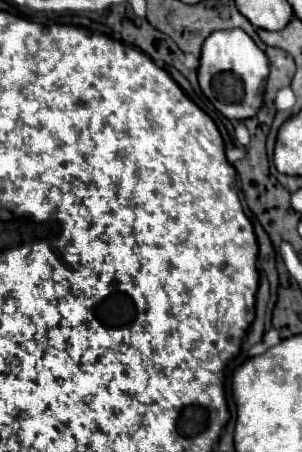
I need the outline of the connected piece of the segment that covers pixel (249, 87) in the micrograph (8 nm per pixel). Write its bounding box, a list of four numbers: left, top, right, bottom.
[198,29,268,119]

